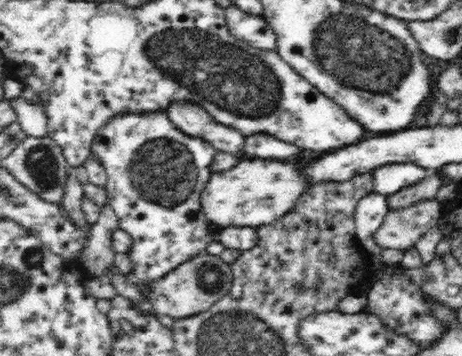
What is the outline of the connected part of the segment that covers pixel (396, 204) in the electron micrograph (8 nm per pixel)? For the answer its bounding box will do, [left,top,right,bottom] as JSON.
[387,172,446,211]

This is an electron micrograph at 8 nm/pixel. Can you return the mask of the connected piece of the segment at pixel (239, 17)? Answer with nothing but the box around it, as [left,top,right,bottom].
[226,4,278,54]

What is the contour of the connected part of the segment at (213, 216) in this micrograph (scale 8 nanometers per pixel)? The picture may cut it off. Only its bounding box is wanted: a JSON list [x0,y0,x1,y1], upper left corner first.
[201,158,309,227]

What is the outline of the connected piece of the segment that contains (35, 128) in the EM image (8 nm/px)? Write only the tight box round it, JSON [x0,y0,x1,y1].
[10,97,49,138]

